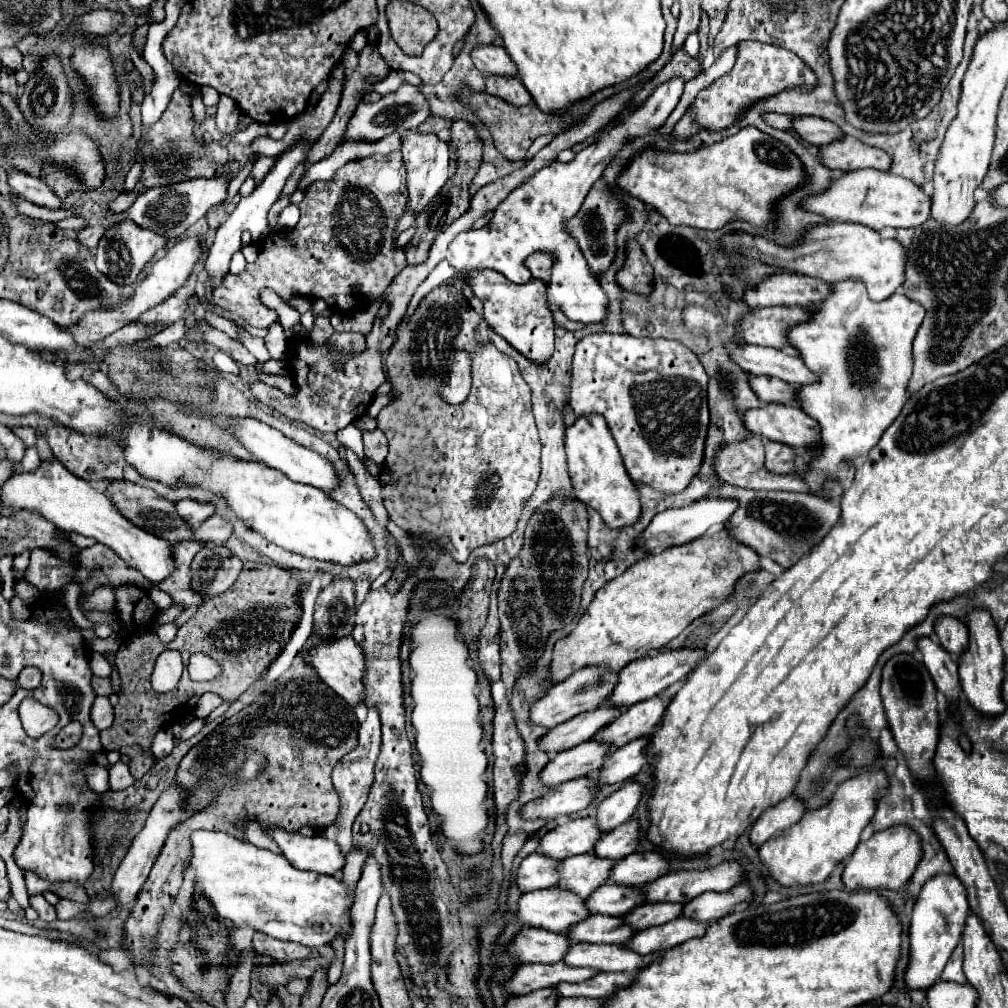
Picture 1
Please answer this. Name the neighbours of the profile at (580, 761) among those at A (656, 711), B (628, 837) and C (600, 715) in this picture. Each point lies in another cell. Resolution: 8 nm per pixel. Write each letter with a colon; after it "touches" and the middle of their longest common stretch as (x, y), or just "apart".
A: touches (603, 743)
B: apart
C: touches (572, 747)

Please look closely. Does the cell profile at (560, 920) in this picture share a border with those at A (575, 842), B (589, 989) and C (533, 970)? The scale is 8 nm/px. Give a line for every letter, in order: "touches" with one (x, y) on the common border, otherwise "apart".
A: apart
B: apart
C: apart

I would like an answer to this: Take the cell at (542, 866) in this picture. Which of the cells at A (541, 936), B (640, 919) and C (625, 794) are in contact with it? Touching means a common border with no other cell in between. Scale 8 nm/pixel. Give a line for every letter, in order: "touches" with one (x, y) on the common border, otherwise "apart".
A: apart
B: apart
C: apart

